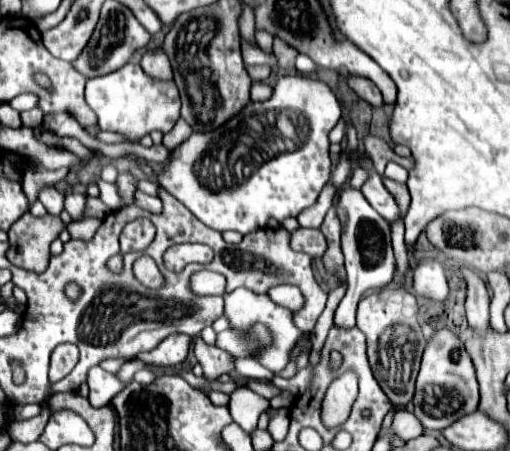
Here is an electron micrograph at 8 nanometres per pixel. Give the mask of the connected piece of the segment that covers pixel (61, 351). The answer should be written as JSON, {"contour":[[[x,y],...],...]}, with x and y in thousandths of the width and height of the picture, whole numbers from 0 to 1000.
{"contour":[[[114,765],[102,783],[102,809],[98,809],[98,840],[118,845],[122,836],[129,836],[145,809],[153,805],[153,769],[149,765]]]}

